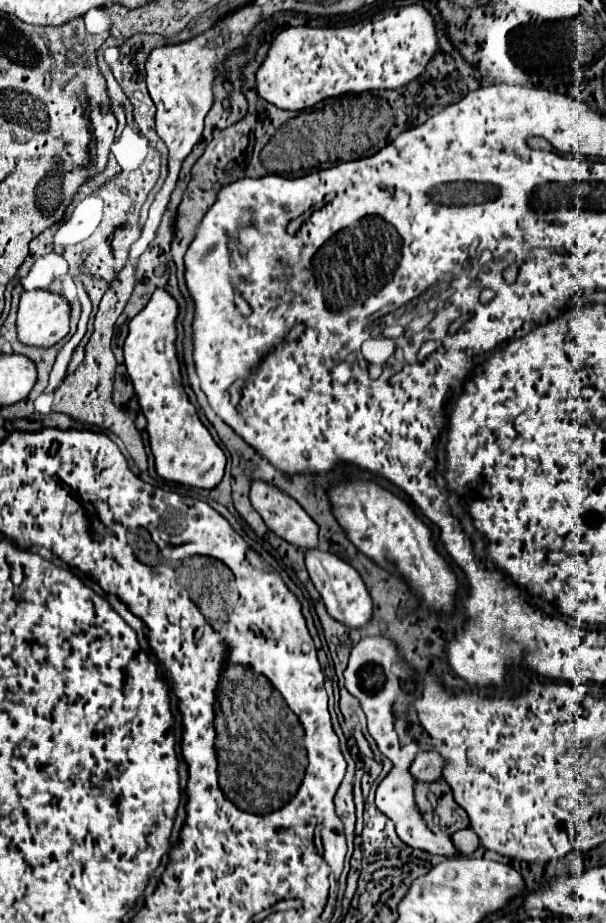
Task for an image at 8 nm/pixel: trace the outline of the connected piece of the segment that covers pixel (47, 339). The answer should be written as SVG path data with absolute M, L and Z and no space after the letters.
M23 291L17 313L19 341L33 347L51 347L69 333L69 303L51 291Z

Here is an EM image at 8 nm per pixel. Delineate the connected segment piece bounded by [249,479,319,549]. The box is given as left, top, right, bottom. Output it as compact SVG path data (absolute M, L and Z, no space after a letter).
M253 479L251 481L251 503L253 507L257 509L257 513L263 517L265 525L277 533L279 537L283 537L285 541L301 547L301 549L311 549L311 547L317 547L317 523L303 511L303 507L293 499L289 497L287 493L283 493L279 487L267 483L267 481L261 481L261 479Z

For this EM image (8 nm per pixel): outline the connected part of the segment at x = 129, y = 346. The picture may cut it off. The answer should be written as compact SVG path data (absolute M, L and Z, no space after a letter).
M157 289L145 309L129 323L129 335L123 345L125 365L139 397L139 405L147 417L147 433L157 475L181 485L213 489L223 479L227 457L201 423L183 391L175 355L175 317L177 301L165 289Z

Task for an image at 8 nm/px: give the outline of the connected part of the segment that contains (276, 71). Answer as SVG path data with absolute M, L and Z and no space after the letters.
M423 5L387 9L357 25L345 27L287 27L271 41L265 61L255 73L257 93L261 99L279 109L303 111L321 103L323 99L339 97L345 93L401 89L427 71L427 65L437 51L437 25L431 11Z

